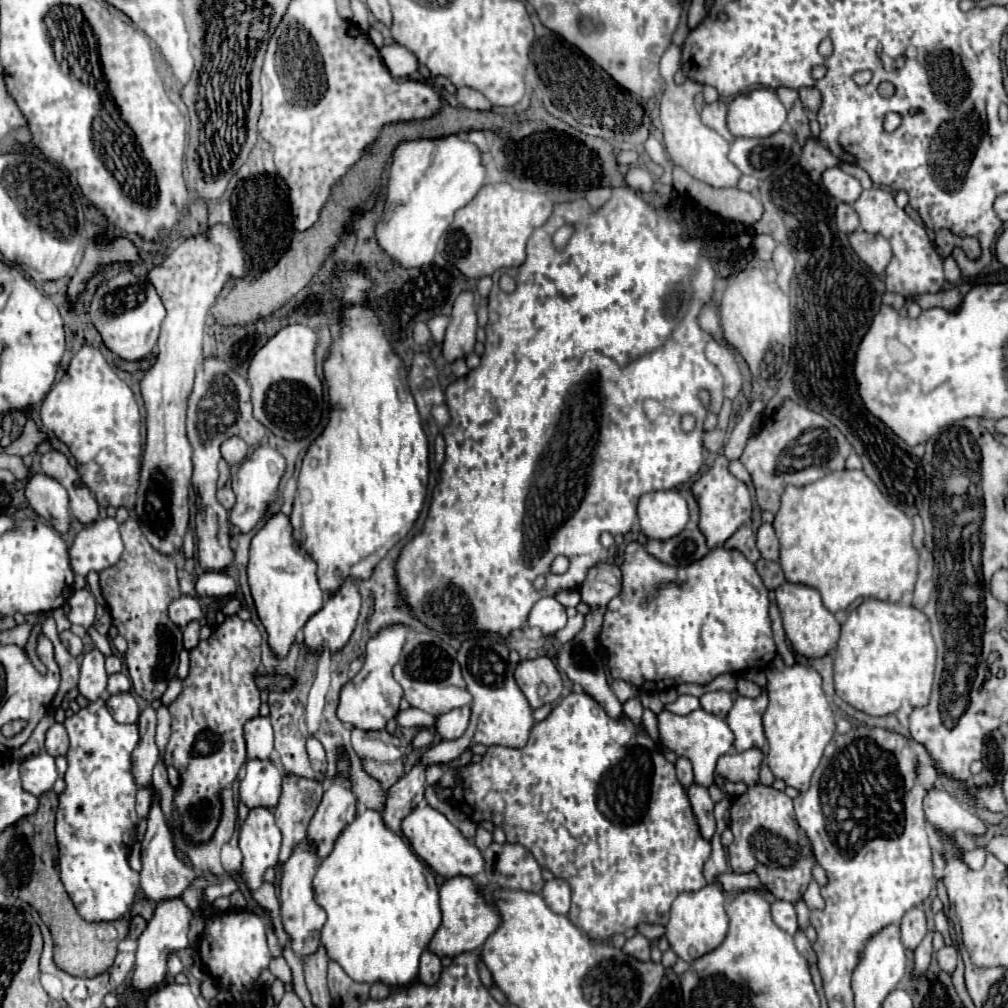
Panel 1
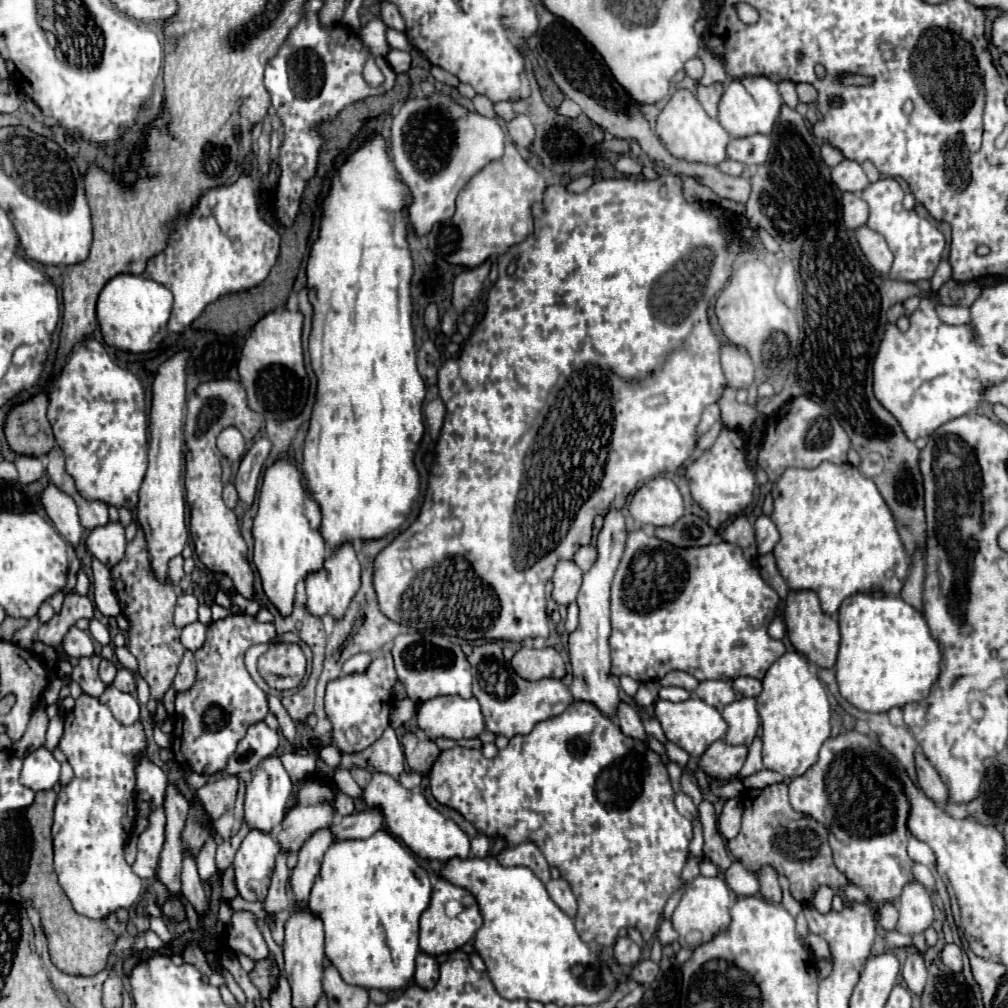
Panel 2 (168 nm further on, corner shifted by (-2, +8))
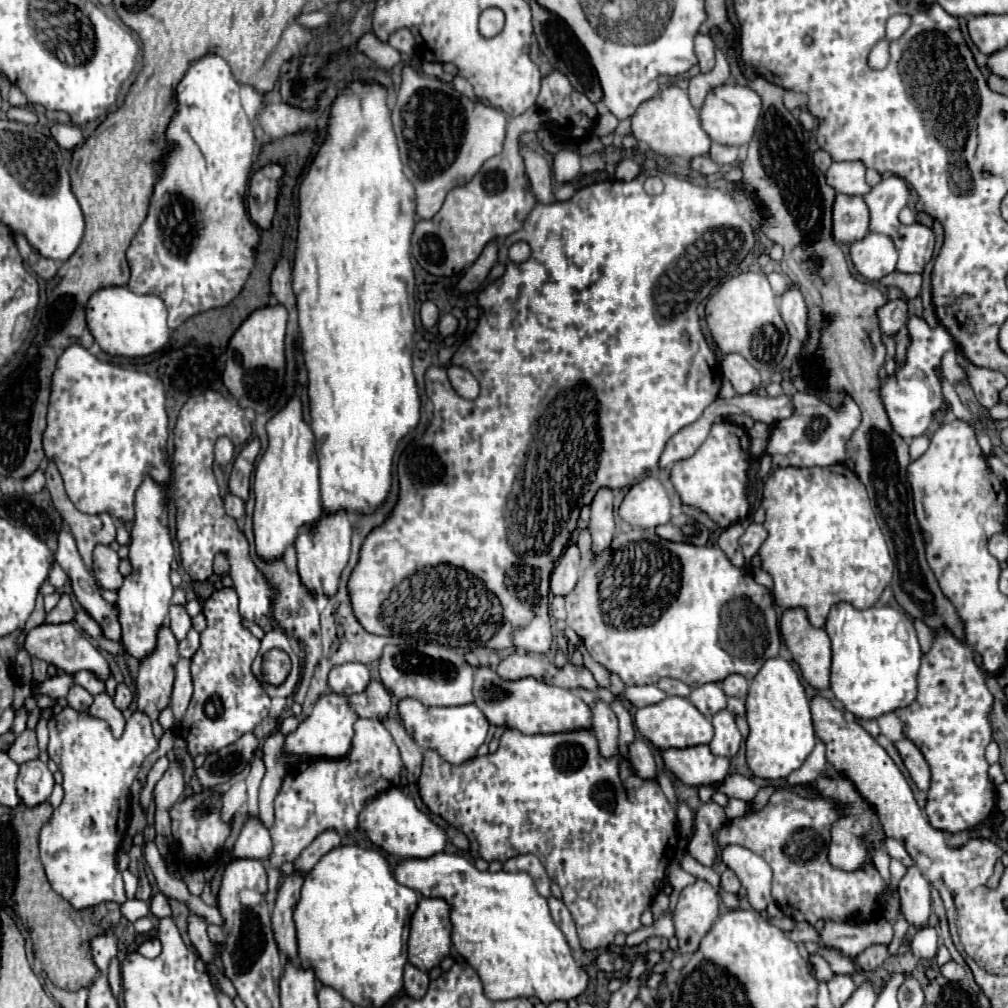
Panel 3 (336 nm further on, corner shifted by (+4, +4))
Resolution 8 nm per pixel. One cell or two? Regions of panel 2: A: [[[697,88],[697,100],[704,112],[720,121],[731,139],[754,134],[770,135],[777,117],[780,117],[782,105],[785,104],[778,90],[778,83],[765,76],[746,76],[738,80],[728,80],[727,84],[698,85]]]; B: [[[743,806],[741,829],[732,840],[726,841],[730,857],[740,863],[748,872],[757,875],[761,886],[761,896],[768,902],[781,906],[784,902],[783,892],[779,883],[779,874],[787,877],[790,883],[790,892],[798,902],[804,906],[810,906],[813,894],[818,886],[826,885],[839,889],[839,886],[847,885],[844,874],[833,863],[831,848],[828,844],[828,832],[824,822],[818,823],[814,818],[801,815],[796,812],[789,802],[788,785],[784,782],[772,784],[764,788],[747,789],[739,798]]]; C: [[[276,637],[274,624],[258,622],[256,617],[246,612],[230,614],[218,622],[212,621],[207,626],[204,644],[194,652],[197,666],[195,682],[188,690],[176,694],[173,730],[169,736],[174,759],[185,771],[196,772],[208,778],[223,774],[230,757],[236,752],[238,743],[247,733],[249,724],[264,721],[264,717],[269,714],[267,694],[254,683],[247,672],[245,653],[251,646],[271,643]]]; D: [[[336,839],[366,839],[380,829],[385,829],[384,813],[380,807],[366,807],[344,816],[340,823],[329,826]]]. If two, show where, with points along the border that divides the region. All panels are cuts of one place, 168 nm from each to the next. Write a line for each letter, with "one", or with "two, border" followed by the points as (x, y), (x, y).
A: two, border (725, 84), (717, 105), (717, 118)
B: two, border (757, 874), (764, 865), (770, 865), (778, 874)
C: one
D: one

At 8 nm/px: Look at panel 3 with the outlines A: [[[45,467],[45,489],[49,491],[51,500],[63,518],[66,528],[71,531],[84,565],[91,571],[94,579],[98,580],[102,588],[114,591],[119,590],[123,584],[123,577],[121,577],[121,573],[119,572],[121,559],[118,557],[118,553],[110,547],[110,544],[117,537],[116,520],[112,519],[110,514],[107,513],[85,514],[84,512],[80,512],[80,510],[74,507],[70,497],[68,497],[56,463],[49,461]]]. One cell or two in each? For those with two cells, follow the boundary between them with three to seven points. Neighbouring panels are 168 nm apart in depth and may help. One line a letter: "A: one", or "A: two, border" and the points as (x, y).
A: two, border (109, 545), (100, 543), (92, 551), (90, 569)

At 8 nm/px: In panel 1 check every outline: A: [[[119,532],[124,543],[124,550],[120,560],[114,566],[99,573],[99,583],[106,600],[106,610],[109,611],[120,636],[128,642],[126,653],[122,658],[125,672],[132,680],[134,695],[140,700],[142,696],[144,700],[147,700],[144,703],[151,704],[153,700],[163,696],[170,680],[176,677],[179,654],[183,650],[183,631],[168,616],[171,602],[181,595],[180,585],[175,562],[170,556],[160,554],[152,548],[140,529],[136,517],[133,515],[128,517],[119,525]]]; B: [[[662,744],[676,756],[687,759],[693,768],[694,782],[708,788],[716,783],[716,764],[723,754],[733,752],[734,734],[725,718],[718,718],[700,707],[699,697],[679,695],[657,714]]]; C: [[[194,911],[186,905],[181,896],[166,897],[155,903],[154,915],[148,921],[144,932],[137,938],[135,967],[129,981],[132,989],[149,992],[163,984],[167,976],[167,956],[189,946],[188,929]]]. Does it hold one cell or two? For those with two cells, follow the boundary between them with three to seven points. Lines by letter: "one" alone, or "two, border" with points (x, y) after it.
A: one
B: two, border (700, 708), (698, 707), (684, 714), (673, 713), (665, 709)
C: one

